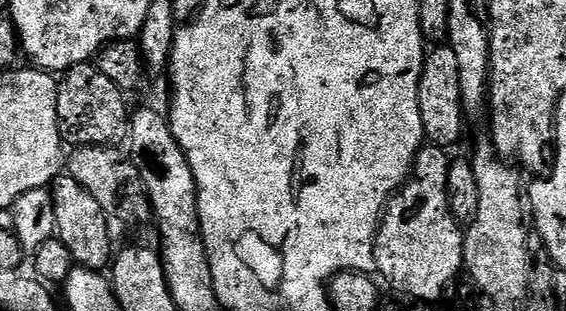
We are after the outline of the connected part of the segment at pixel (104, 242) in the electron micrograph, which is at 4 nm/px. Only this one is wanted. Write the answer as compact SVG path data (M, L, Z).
M64 173L50 187L55 209L56 237L70 250L73 262L92 271L105 270L113 260L110 220L94 197L82 189L71 175Z

